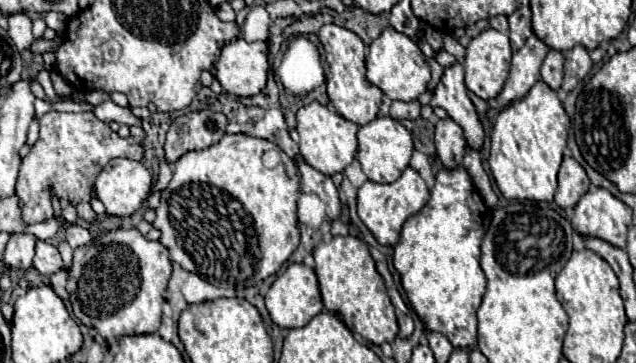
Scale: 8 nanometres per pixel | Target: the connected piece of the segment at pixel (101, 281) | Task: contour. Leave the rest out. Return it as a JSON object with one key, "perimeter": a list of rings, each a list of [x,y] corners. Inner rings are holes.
{"perimeter":[[[117,228],[99,234],[91,244],[73,250],[73,266],[69,268],[67,292],[73,306],[73,314],[85,324],[95,328],[113,346],[123,334],[153,334],[161,324],[161,306],[165,302],[163,292],[171,278],[169,250],[161,242],[147,240],[137,228]]]}

